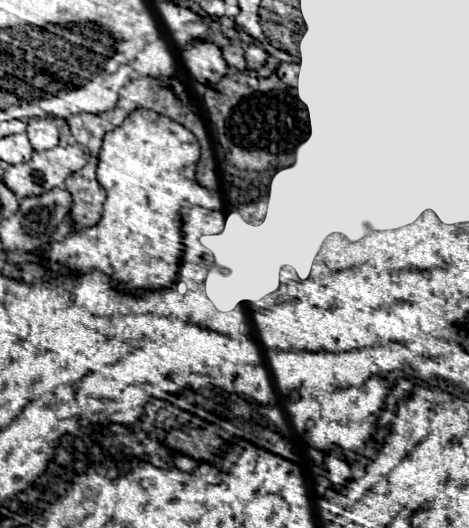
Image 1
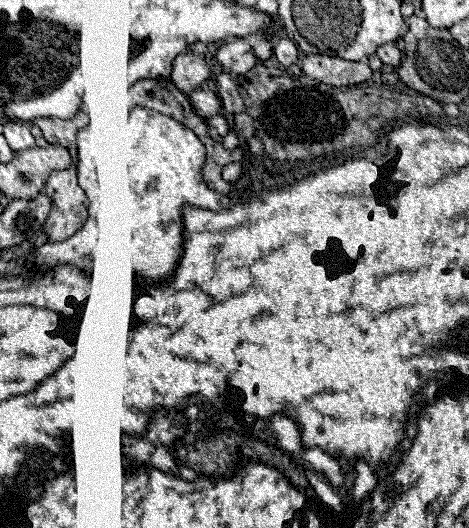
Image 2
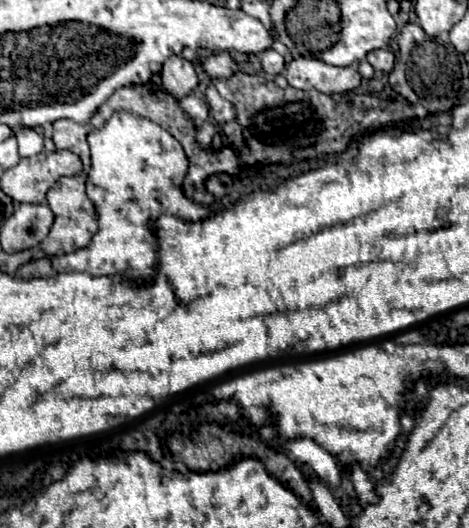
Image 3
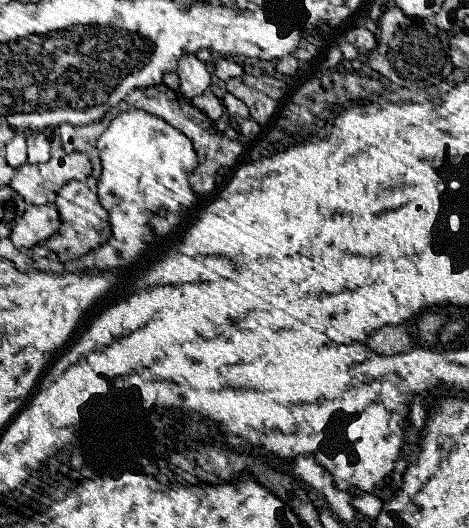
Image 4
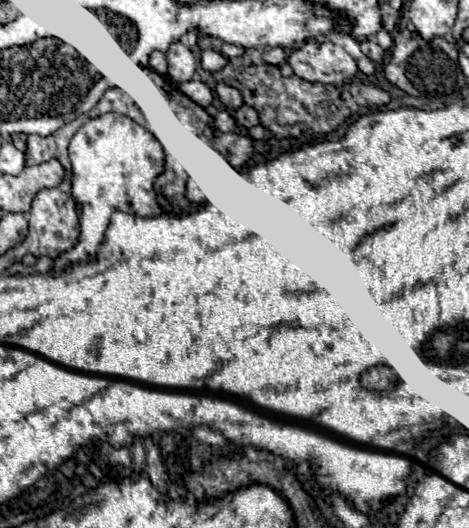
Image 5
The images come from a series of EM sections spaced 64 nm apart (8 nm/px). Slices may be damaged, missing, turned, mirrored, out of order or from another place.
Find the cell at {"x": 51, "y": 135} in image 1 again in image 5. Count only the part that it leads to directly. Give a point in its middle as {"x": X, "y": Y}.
{"x": 12, "y": 161}

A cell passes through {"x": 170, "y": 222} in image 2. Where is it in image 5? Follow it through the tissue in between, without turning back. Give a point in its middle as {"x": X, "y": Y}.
{"x": 115, "y": 164}

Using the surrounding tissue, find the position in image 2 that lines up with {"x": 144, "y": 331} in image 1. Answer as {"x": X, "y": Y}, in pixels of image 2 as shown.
{"x": 144, "y": 337}

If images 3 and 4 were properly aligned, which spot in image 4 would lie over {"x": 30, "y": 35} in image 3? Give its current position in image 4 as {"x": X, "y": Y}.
{"x": 41, "y": 39}

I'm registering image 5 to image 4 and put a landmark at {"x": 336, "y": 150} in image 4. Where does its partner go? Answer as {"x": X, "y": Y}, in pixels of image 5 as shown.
{"x": 359, "y": 154}

